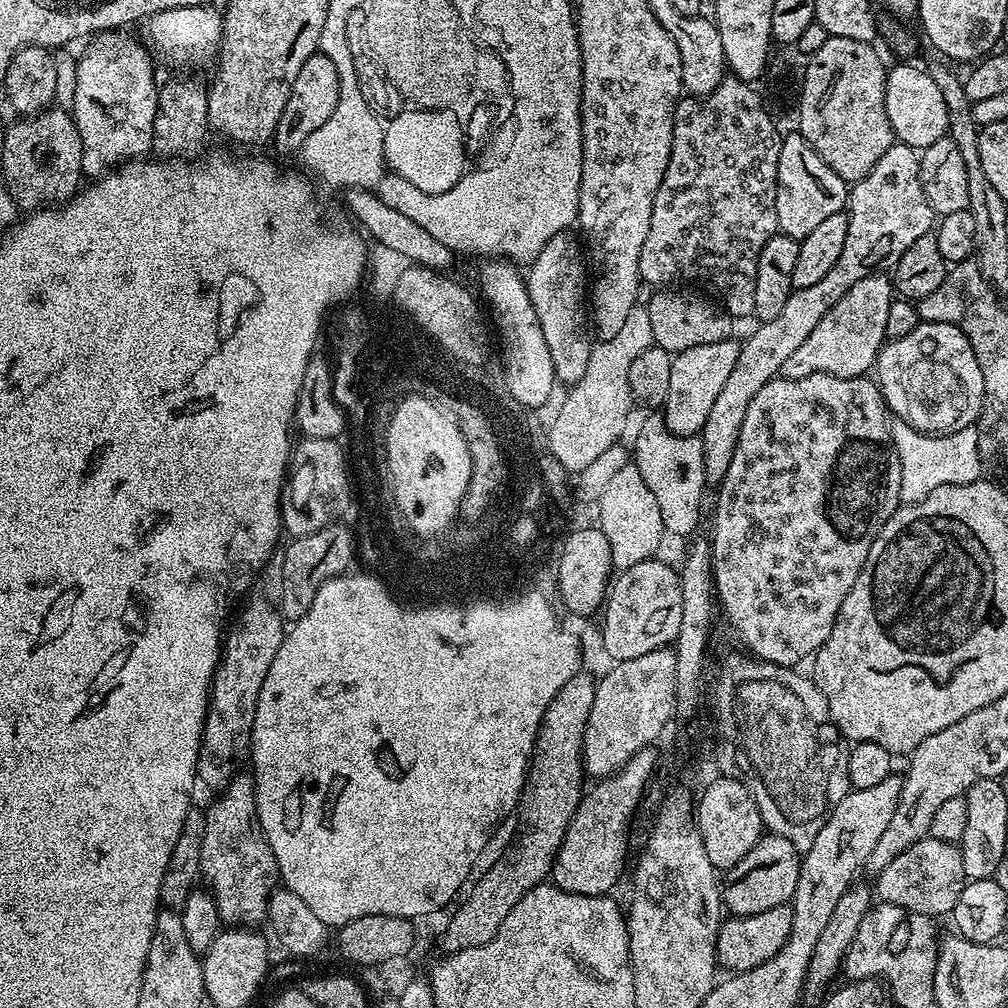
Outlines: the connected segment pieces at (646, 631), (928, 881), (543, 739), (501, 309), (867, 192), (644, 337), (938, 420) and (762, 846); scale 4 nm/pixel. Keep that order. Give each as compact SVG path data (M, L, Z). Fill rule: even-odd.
M660 558L639 562L621 571L615 577L602 608L604 629L600 636L604 639L604 652L609 661L638 658L650 654L650 650L669 647L675 641L678 626L682 626L686 614L684 606L686 600L682 596L680 573L675 567L663 564Z
M925 838L902 850L886 870L875 877L874 892L881 901L902 906L911 912L921 912L933 918L951 913L966 883L962 854L956 844Z
M583 670L568 680L547 707L525 777L524 791L520 795L520 833L505 850L504 857L494 861L492 869L482 873L476 885L471 885L473 888L468 901L449 918L440 936L441 953L457 952L490 942L494 934L498 934L502 922L506 922L506 914L510 914L512 907L551 875L553 862L577 806L583 800L586 786L584 734L598 685L597 677L588 672Z
M488 258L483 261L480 268L479 294L492 296L494 311L501 317L502 343L508 347L508 369L513 377L513 385L520 391L524 404L540 404L548 396L548 385L557 385L554 362L550 358L550 346L546 346L546 337L542 334L542 326L538 322L538 314L534 312L534 302L530 300L528 286L521 269L515 263L503 258Z
M894 142L890 150L874 162L874 170L851 185L846 211L846 246L842 246L838 262L834 262L833 268L819 282L814 282L814 286L793 290L790 298L786 298L786 306L782 306L782 314L763 321L760 329L741 343L738 362L734 362L730 378L726 378L714 406L710 406L703 430L698 433L704 444L705 478L709 485L719 485L730 470L730 458L734 458L734 446L738 446L738 430L742 430L746 410L750 410L750 402L754 402L758 390L783 373L786 358L810 338L810 330L818 326L830 306L852 286L862 282L862 278L891 269L918 238L933 231L934 213L930 202L926 202L920 181L920 152Z
M638 304L630 310L625 325L613 338L597 343L591 352L586 373L563 397L560 420L552 442L558 458L571 468L592 462L604 448L613 449L628 426L634 408L628 375L637 356L654 344L647 307Z
M922 322L910 330L910 334L897 340L888 340L876 357L874 376L887 411L895 419L905 420L910 427L929 436L949 436L952 432L971 428L984 411L984 379L978 358L974 358L974 350L966 334L962 334L962 330L953 324Z
M765 834L733 868L727 869L728 881L722 884L722 904L732 916L762 914L768 908L788 904L798 886L802 854L789 840L775 834Z

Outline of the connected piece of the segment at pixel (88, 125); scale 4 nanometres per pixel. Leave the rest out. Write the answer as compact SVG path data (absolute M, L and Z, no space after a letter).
M120 30L111 34L101 35L91 41L92 48L79 54L75 61L77 68L77 86L74 91L74 104L71 110L72 121L76 124L78 134L82 138L84 157L83 175L88 178L99 178L117 166L131 162L137 158L144 158L153 151L152 131L156 117L156 97L158 83L156 72L152 69L153 53L140 44L131 44Z

